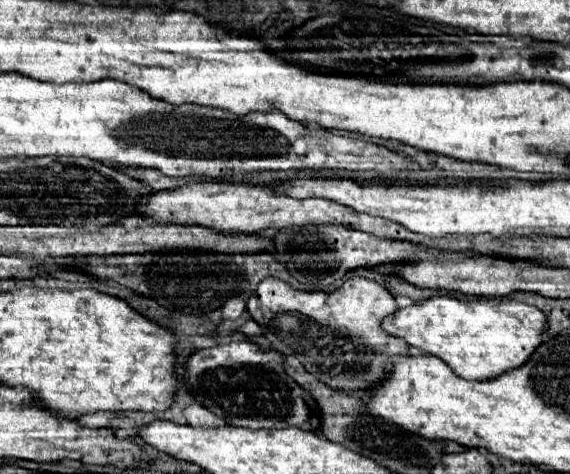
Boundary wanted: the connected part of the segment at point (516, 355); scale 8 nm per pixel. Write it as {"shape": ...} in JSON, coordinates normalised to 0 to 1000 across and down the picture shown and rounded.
{"shape":[[[763,624],[739,641],[700,650],[672,671],[668,692],[742,743],[774,755],[791,781],[816,797],[868,797],[886,781],[907,776],[949,726],[956,662],[942,646],[886,629],[879,646],[858,633],[816,637],[788,624]]]}

